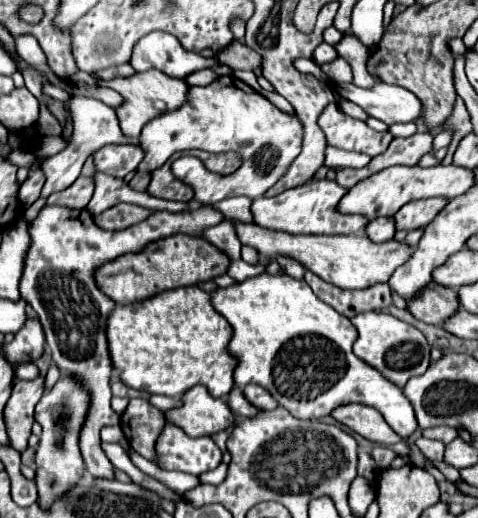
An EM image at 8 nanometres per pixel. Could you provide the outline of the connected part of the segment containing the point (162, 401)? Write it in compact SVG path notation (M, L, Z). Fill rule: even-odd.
M152 395L149 401L151 405L157 407L163 412L170 408L181 406L182 404L180 398L171 398L164 395Z

